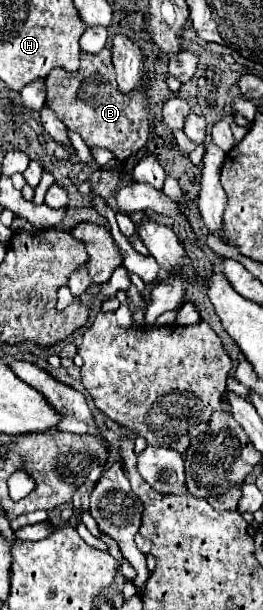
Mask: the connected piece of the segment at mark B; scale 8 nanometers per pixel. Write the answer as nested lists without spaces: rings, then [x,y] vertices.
[[[109,49],[97,55],[81,51],[81,67],[73,73],[53,69],[45,77],[47,101],[45,105],[75,133],[83,137],[89,147],[103,147],[115,153],[119,161],[135,155],[147,145],[149,139],[149,105],[143,91],[129,95],[119,93],[115,83],[115,71],[111,65]]]

